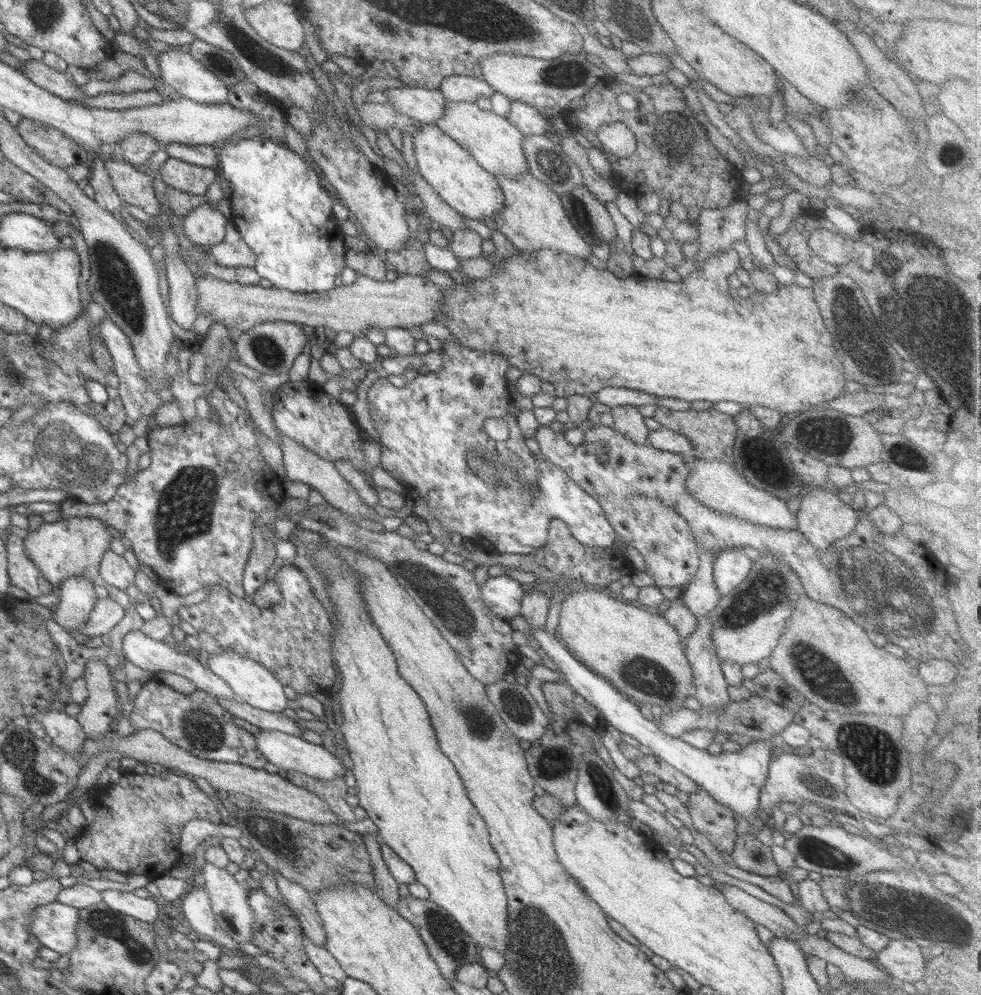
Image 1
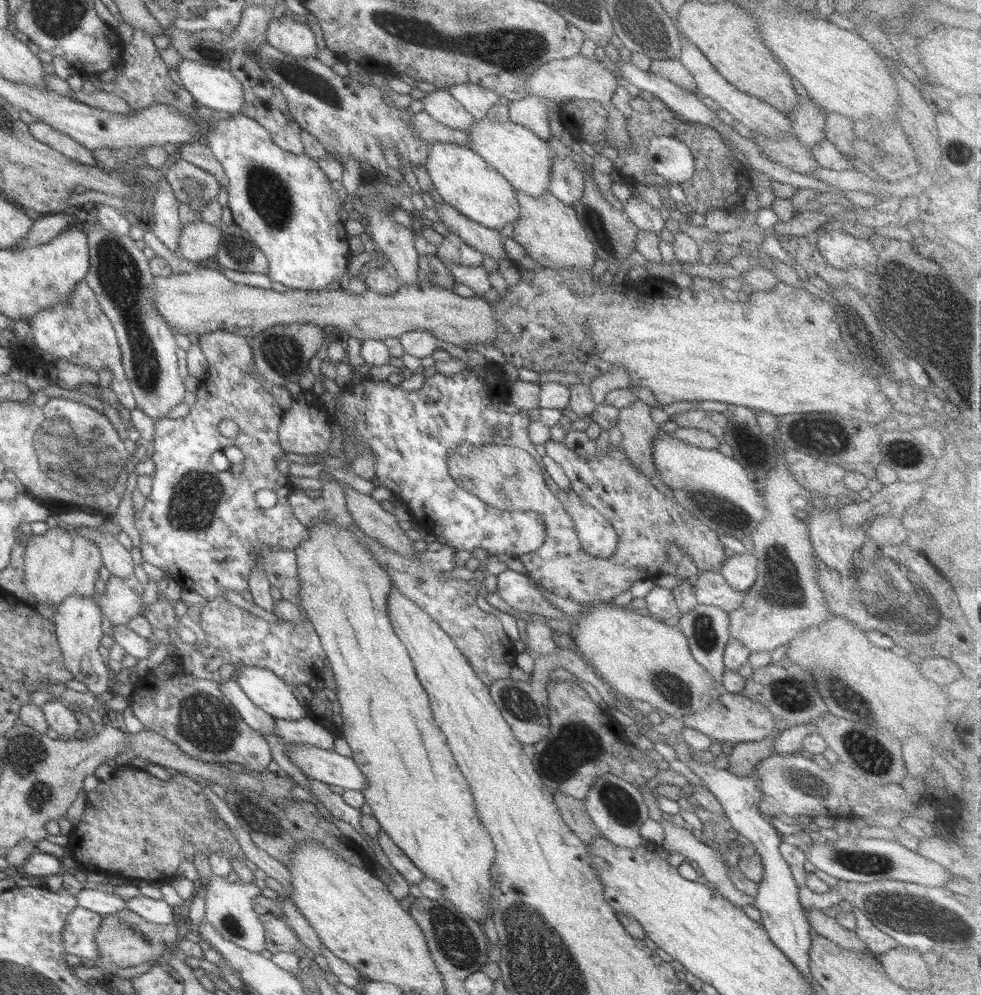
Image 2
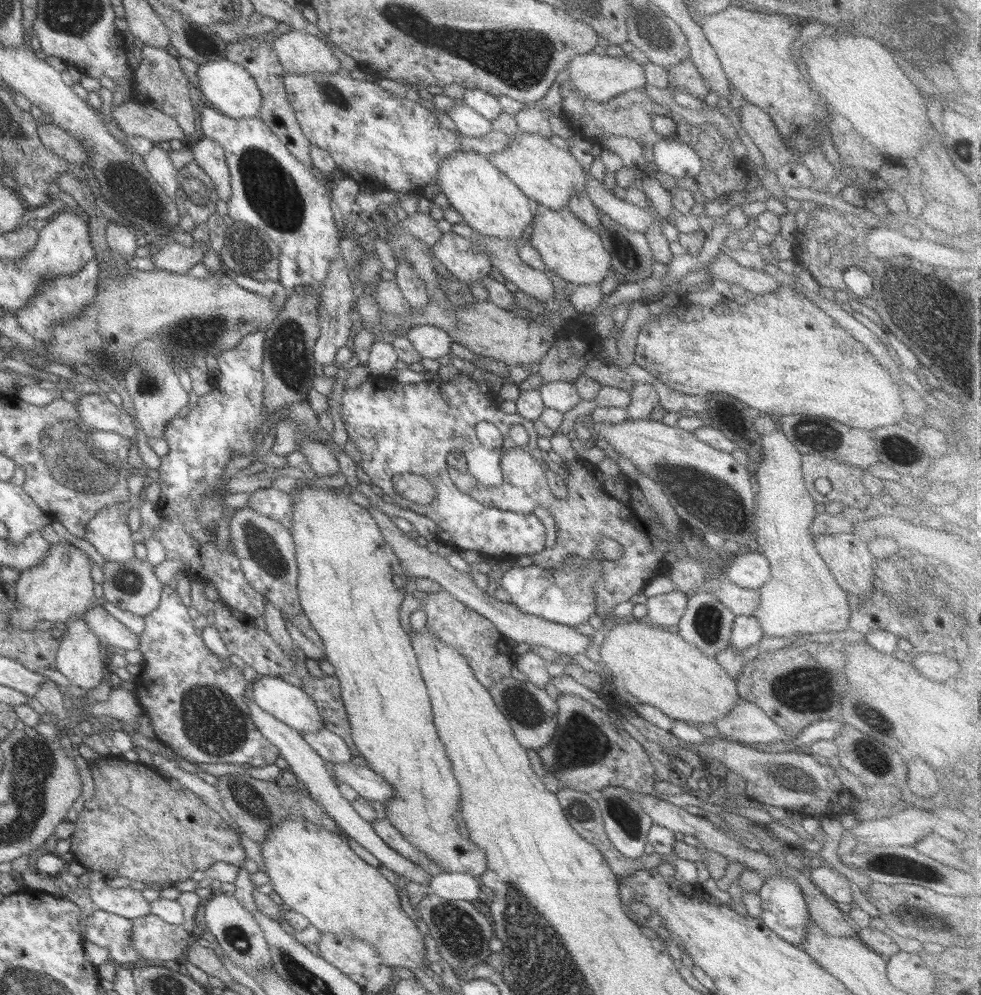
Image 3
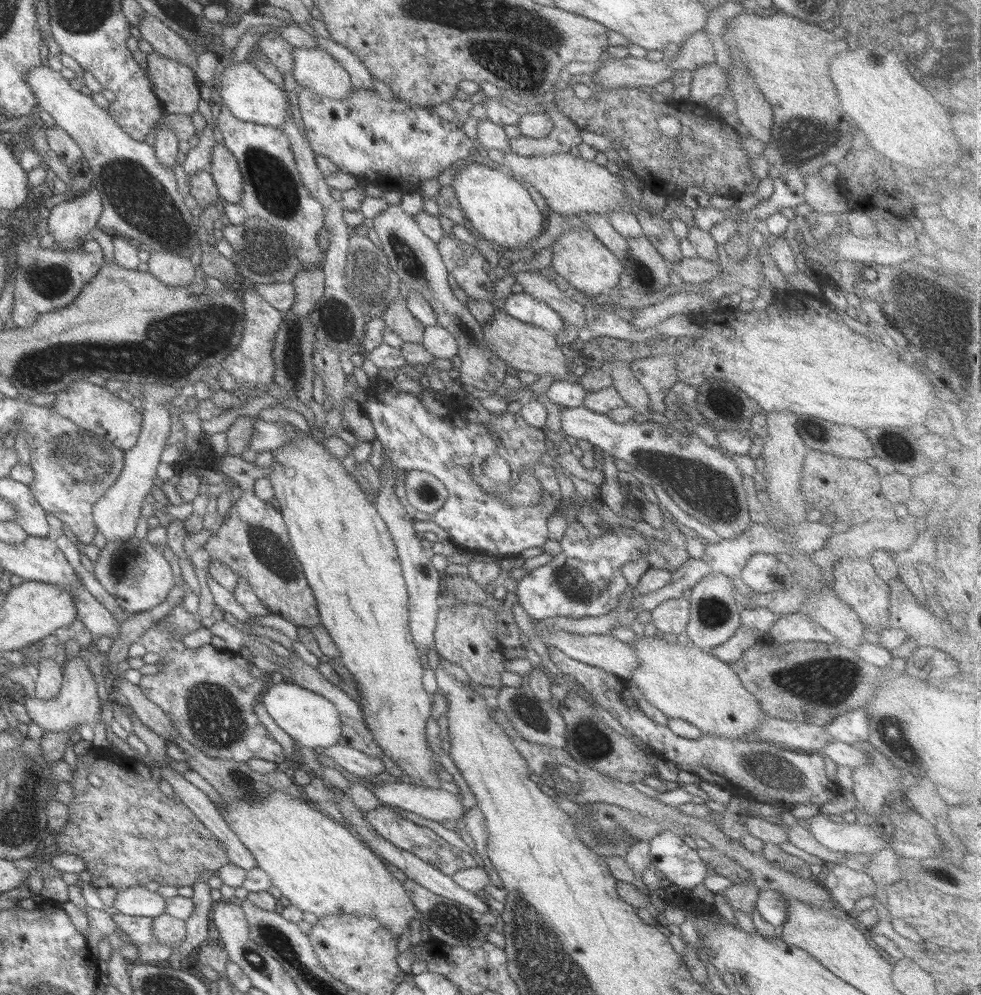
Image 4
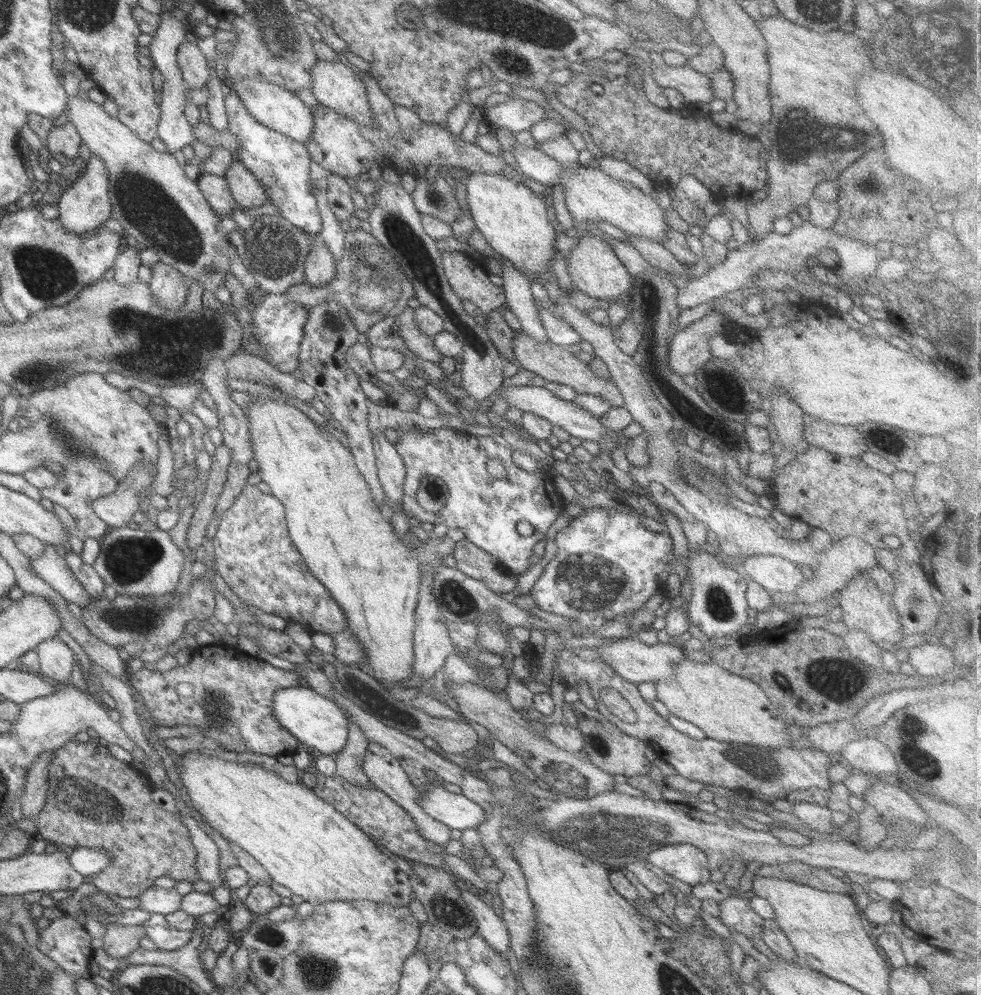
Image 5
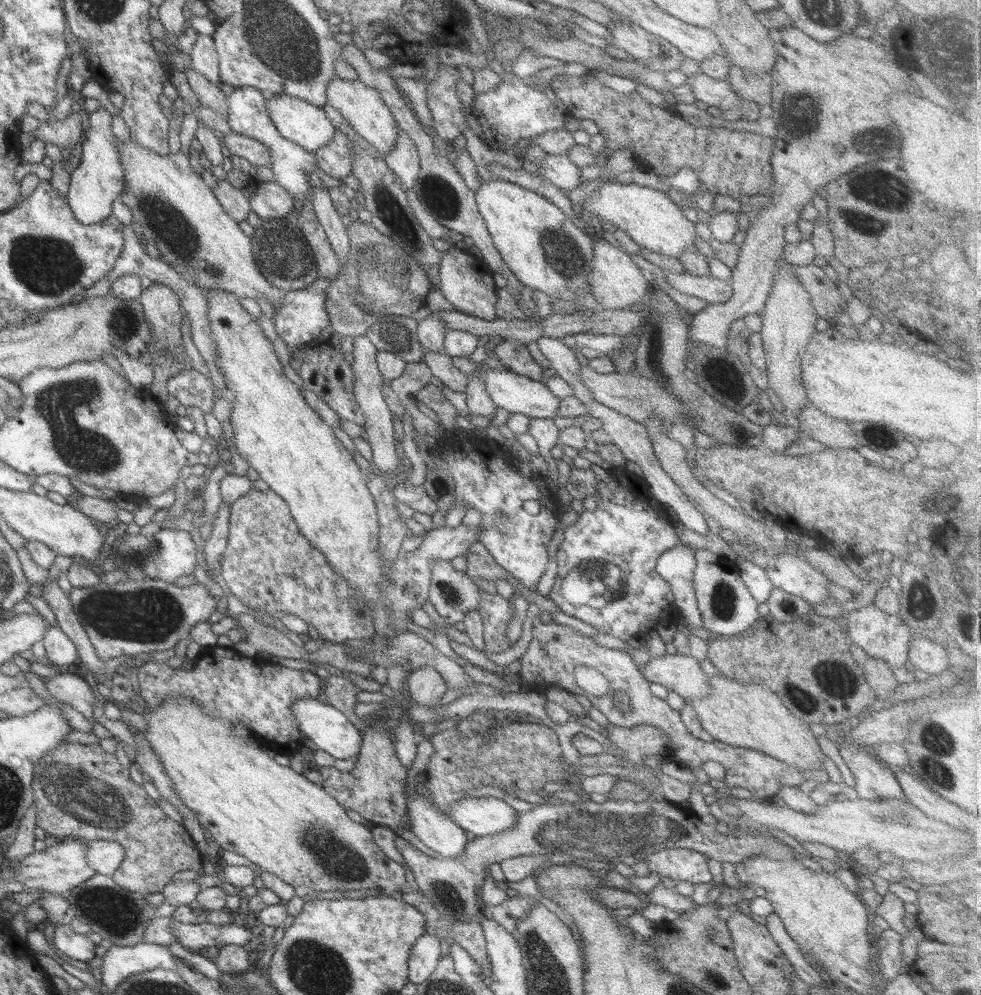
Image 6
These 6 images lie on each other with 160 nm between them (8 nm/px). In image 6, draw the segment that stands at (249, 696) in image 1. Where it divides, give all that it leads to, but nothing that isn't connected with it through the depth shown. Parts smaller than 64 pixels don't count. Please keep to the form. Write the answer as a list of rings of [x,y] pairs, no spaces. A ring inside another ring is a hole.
[[[296,698],[291,703],[290,711],[298,724],[298,731],[303,736],[303,742],[312,749],[322,750],[334,760],[349,760],[356,758],[362,743],[362,734],[357,727],[336,707],[321,703],[316,698]]]

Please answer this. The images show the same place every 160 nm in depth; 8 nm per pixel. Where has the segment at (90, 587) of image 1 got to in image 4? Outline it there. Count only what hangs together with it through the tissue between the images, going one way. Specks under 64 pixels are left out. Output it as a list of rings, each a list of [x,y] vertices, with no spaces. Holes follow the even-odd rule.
[[[87,651],[77,652],[69,662],[62,663],[62,683],[60,689],[49,700],[28,699],[23,702],[30,722],[37,724],[43,732],[70,732],[81,724],[93,727],[100,718],[100,704],[95,691],[95,680],[88,669]]]

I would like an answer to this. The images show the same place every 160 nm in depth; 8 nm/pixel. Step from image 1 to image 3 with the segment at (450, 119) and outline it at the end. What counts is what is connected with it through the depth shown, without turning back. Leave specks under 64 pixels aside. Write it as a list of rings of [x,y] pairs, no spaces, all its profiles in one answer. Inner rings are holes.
[[[537,134],[510,136],[510,144],[503,151],[486,156],[487,161],[509,179],[521,192],[538,205],[549,210],[566,208],[568,200],[585,190],[585,175],[576,159],[565,149],[551,145],[548,139]]]

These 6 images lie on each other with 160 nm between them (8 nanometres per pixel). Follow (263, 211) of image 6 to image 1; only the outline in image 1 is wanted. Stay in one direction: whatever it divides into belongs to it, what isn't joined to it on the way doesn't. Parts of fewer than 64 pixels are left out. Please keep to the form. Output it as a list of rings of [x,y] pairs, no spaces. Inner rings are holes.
[[[177,143],[161,145],[169,158],[188,163],[192,166],[204,167],[218,171],[217,149],[213,146],[197,145],[185,146]]]

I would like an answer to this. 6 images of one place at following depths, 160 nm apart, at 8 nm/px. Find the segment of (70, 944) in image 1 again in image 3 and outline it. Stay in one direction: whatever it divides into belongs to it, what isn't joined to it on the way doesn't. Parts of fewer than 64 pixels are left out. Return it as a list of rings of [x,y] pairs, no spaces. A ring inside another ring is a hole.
[[[99,909],[86,918],[85,938],[96,946],[101,946],[109,952],[109,959],[115,966],[142,964],[142,956],[130,945],[131,919],[117,916]]]

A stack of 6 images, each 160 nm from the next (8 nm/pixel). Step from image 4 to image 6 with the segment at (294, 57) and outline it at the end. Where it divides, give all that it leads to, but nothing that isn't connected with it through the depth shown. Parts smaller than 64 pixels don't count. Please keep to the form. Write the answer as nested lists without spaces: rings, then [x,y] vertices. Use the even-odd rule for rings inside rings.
[[[333,78],[325,87],[325,104],[328,104],[347,121],[353,132],[361,136],[369,146],[375,148],[378,157],[384,158],[397,138],[396,122],[392,112],[387,110],[380,95],[373,89],[364,86],[359,80],[345,81]]]

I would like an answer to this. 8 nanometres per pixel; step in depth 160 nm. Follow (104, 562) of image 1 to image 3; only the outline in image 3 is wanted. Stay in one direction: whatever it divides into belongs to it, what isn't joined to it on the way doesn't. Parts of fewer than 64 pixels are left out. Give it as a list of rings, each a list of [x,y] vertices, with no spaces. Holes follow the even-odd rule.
[[[121,504],[107,506],[105,510],[97,512],[85,525],[85,537],[103,560],[123,563],[134,557],[134,541],[125,516],[121,514]]]

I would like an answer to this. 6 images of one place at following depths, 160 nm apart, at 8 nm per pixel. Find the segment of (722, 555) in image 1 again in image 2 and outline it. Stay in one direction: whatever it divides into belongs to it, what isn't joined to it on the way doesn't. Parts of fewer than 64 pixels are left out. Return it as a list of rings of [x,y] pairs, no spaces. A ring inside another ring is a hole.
[[[746,552],[725,557],[717,570],[729,588],[745,592],[754,584],[757,575],[755,566],[756,558]]]

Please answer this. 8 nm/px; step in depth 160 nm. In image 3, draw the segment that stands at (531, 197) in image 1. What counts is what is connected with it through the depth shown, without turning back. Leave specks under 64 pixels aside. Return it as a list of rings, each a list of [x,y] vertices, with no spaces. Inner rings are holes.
[[[538,205],[535,215],[532,215],[528,242],[537,250],[547,269],[564,280],[569,287],[600,284],[607,274],[613,272],[609,253],[601,244],[597,232],[581,222],[567,208],[549,210]]]

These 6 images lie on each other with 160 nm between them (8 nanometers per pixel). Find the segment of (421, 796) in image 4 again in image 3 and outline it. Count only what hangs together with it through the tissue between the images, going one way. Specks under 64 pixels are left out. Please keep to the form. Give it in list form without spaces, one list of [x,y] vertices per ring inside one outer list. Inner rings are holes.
[[[351,762],[345,764],[331,763],[334,765],[335,783],[337,785],[347,784],[357,796],[370,802],[379,802],[379,804],[394,796],[393,788],[369,767],[354,765]]]

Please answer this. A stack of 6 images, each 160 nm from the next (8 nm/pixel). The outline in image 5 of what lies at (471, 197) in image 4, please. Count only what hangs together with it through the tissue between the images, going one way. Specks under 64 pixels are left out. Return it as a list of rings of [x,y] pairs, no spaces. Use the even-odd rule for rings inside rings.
[[[471,173],[465,181],[466,203],[472,216],[473,224],[477,232],[483,236],[485,242],[499,254],[509,260],[513,266],[521,268],[519,272],[525,274],[542,274],[549,271],[550,260],[556,250],[553,248],[555,242],[555,232],[559,229],[553,229],[553,226],[546,215],[546,203],[539,195],[535,195],[528,187],[523,184],[517,184],[511,179],[501,175]]]

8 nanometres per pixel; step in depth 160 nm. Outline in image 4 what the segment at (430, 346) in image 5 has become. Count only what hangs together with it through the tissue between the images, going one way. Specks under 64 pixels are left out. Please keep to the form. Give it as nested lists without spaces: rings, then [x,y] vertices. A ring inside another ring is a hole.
[[[400,294],[395,301],[385,307],[385,311],[381,315],[386,328],[393,334],[397,334],[403,342],[422,344],[424,326],[407,311],[406,300],[401,298]]]

